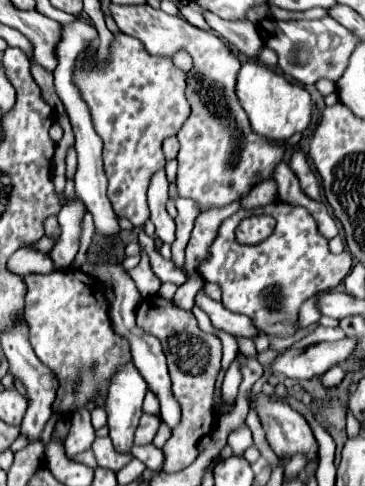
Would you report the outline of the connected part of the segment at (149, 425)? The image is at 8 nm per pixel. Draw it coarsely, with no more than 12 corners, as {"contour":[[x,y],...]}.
{"contour":[[142,415],[136,445],[152,443],[160,419]]}

